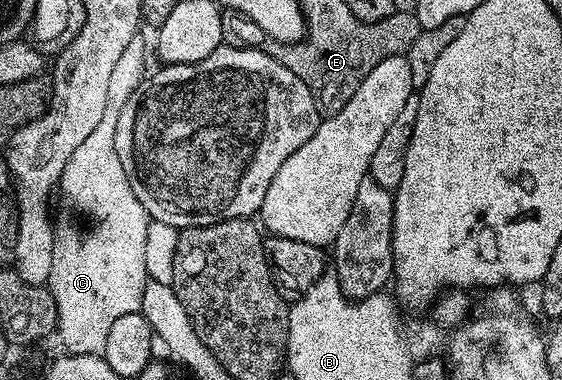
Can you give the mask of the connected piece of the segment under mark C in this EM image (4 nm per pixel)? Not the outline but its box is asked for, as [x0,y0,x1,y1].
[46,36,150,355]

